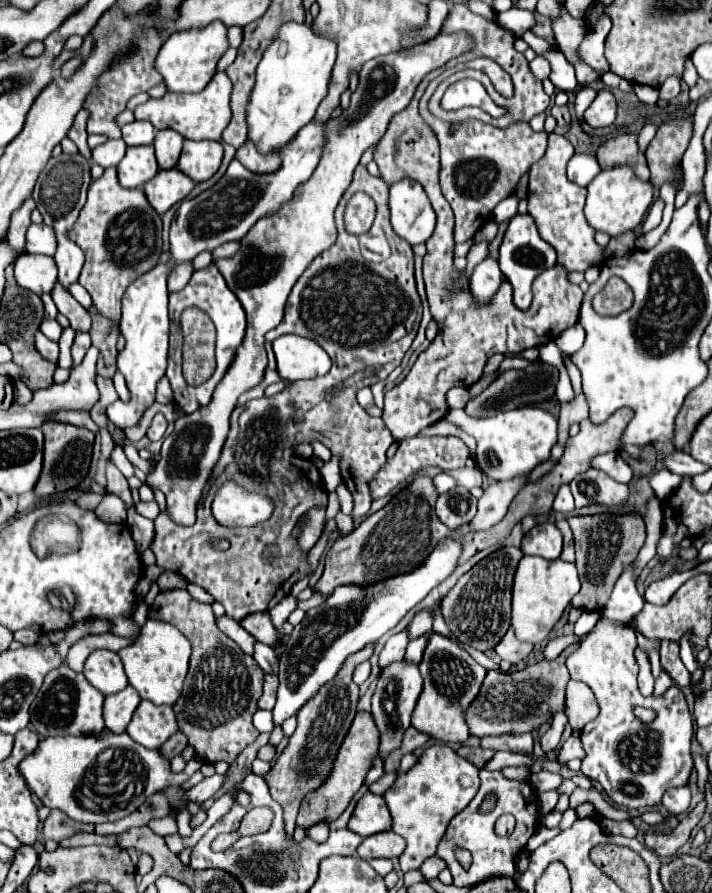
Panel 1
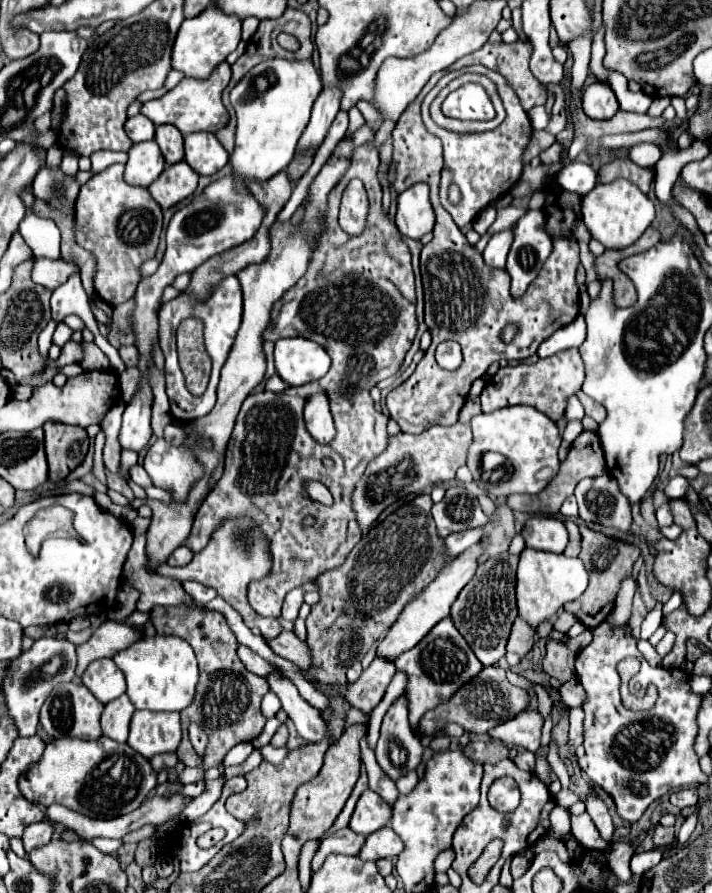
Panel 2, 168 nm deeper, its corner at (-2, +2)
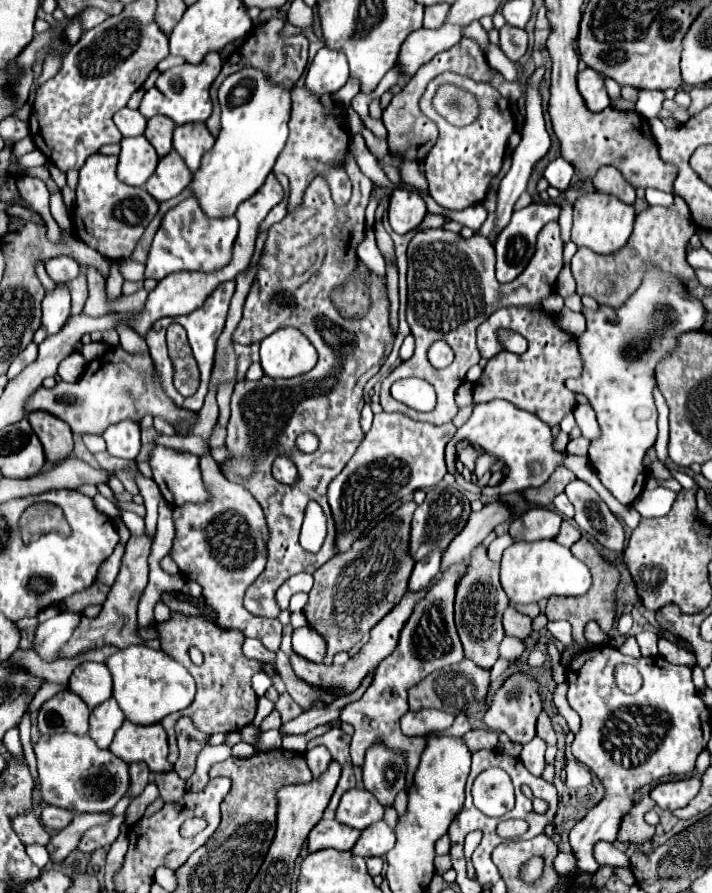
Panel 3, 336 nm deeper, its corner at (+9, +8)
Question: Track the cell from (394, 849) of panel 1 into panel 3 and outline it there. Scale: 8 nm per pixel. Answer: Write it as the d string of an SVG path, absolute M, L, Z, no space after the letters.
M378 821L362 831L360 839L352 847L352 853L360 857L384 857L394 847L394 843L394 831L384 821Z

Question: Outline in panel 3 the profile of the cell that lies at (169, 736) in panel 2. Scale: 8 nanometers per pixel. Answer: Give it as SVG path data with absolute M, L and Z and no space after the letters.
M124 723L112 745L108 747L112 755L130 763L146 763L150 773L168 773L174 767L168 763L168 741L160 723L152 727L136 727L134 723Z

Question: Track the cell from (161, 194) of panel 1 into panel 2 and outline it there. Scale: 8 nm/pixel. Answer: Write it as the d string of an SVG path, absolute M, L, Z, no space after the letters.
M181 161L175 165L167 165L163 173L149 185L149 191L165 211L191 197L197 189L197 179L199 175L185 161Z

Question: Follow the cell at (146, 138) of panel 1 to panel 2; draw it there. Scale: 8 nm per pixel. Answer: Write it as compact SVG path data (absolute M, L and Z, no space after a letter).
M135 115L131 119L127 119L125 123L125 133L129 135L129 139L133 143L143 143L143 141L151 141L153 133L155 133L155 125L151 119L147 119L145 115Z

